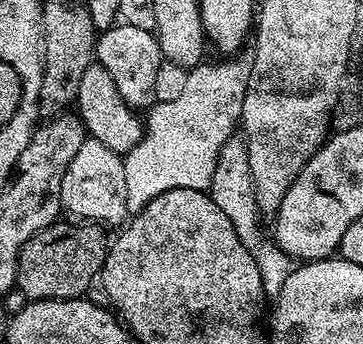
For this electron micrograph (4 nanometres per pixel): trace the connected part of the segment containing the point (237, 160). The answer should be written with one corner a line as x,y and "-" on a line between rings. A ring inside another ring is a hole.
232,138
223,147
215,166
209,193
215,204
226,213
231,221
235,234
243,243
243,248
247,249
259,268
260,279
263,280
263,288
266,299
275,300
282,291
283,283
290,276
290,272
295,267
294,259
289,254
278,250
276,245
263,234
261,224
261,213
253,190
253,177
250,172
250,157
247,156
247,148
244,139

